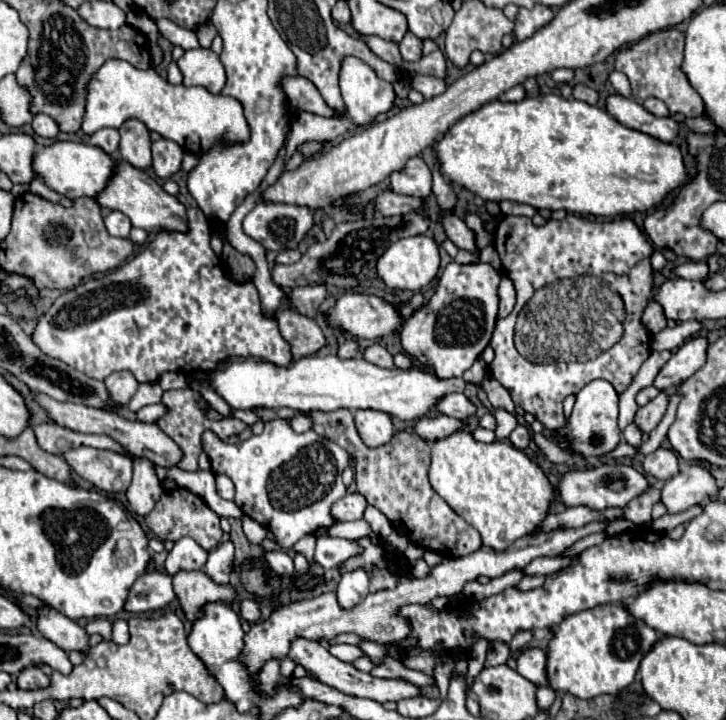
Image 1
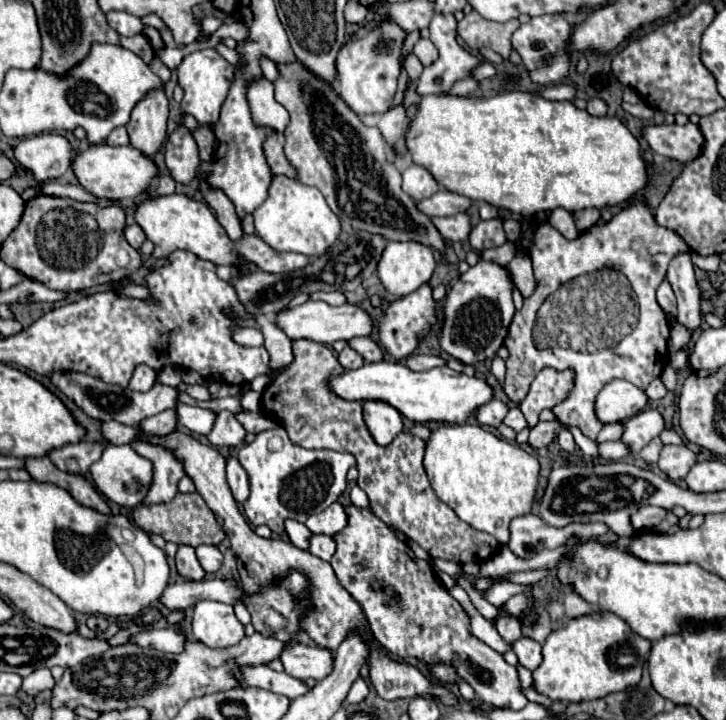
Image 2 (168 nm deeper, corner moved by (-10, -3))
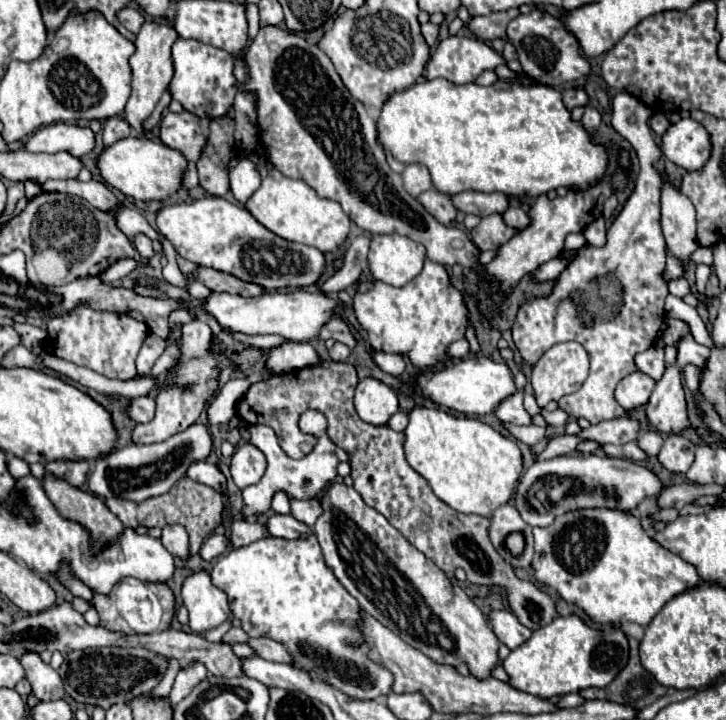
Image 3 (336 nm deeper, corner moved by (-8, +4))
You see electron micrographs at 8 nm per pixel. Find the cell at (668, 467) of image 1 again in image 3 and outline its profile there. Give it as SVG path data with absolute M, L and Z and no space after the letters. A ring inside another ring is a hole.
M672 434L664 440L658 460L666 470L684 474L694 462L694 450L696 450L696 446L690 440L686 440L680 434Z

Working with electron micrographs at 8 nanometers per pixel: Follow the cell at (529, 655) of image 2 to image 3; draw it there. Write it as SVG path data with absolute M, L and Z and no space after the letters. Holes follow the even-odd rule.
M494 610L490 612L490 624L496 634L496 638L506 644L510 650L522 646L532 636L532 630L520 624L520 620L510 610Z

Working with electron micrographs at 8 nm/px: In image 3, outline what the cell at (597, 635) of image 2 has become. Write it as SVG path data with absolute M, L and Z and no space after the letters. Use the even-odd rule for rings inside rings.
M570 614L566 618L558 616L548 626L532 632L526 646L512 650L502 666L510 676L510 686L538 698L552 698L584 688L608 686L628 664L628 652L628 636L620 626L594 630L580 616Z

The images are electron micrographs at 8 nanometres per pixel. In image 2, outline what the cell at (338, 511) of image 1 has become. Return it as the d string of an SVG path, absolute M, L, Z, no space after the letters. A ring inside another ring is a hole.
M332 503L328 509L324 509L322 513L316 513L312 517L308 517L306 525L312 533L322 533L322 535L334 535L340 529L344 529L346 525L346 513L344 507L340 503Z

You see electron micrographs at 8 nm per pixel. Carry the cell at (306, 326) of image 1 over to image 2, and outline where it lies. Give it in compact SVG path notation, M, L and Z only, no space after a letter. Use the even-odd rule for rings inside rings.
M306 339L294 341L292 345L294 361L264 389L260 399L262 413L282 423L294 445L304 449L332 449L352 453L360 471L356 483L368 495L372 513L394 531L406 535L406 539L418 543L432 557L464 565L468 561L482 563L496 555L500 551L496 537L472 529L436 497L422 465L424 441L410 433L400 433L390 445L378 445L362 419L362 403L340 401L340 397L336 397L336 393L328 393L328 385L324 385L328 377L344 373L332 349Z

